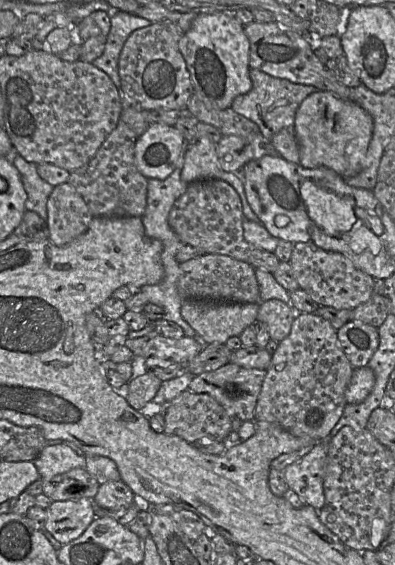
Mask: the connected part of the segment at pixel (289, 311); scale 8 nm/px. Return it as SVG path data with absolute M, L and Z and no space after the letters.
M270 299L260 302L257 320L267 325L271 340L279 343L290 334L296 314L290 304Z

